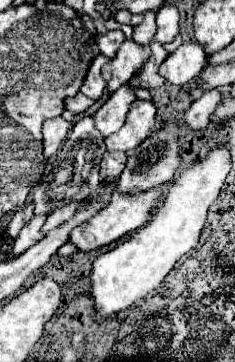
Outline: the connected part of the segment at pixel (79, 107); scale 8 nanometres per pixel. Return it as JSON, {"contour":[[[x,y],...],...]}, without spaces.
{"contour":[[[78,92],[76,96],[66,98],[66,100],[64,100],[64,106],[66,106],[66,110],[72,110],[74,114],[84,114],[90,106],[94,106],[94,100],[90,100],[90,98],[86,98],[82,92]]]}

